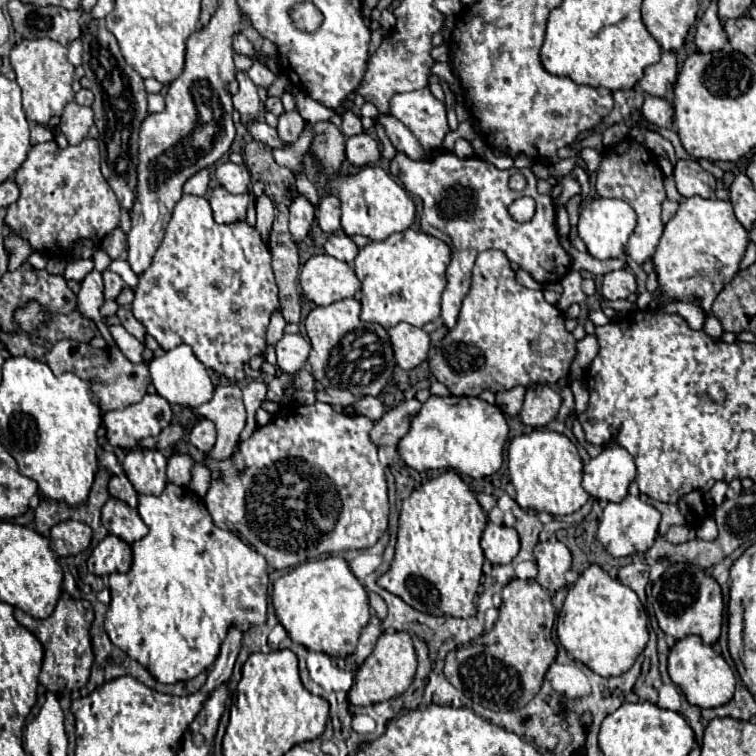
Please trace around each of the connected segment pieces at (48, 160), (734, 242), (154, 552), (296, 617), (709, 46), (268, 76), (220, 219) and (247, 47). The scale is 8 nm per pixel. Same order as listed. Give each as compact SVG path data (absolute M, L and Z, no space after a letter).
M83 139L79 145L69 145L67 149L59 149L55 141L39 143L31 147L25 163L15 175L15 183L21 189L17 203L9 205L5 223L9 229L19 231L35 251L43 255L51 255L51 251L61 245L61 253L69 253L77 239L91 239L101 243L101 239L119 227L119 201L111 191L109 183L103 179L99 169L99 147L95 139Z
M695 195L683 199L679 205L677 213L665 225L663 237L651 257L661 289L657 297L689 301L709 313L719 291L739 271L749 243L749 231L737 221L729 201Z
M167 483L165 491L159 495L159 497L151 497L151 495L139 495L139 507L137 507L141 519L147 523L149 527L149 533L135 541L131 545L133 549L133 565L131 569L123 575L123 577L109 577L109 591L111 591L111 603L109 603L109 609L107 609L107 615L105 615L105 631L109 635L109 639L119 647L123 649L129 657L133 657L135 661L139 661L143 667L147 667L147 671L159 679L161 683L179 683L179 681L189 681L193 677L197 677L201 671L209 669L213 665L213 661L217 659L219 655L219 647L227 635L227 629L231 625L237 625L241 627L243 631L247 631L251 625L259 625L259 623L265 623L267 619L267 607L268 607L268 585L269 577L267 577L267 561L263 555L259 555L253 547L249 547L247 543L243 543L243 539L233 533L233 531L223 531L219 527L215 527L203 499L193 493L189 487L179 487L179 485L173 485L173 483Z
M341 557L315 559L293 567L273 583L271 601L279 623L285 627L293 643L327 653L329 657L351 655L357 647L361 629L371 617L365 587Z
M712 1L703 17L697 21L695 29L695 45L699 51L719 51L727 43L727 33L717 17L717 1Z
M255 61L255 63L251 65L251 69L247 71L247 75L251 77L251 81L253 81L257 87L263 87L263 89L269 89L269 87L273 85L273 81L277 79L277 73L271 71L269 67L261 65L259 61Z
M217 185L209 191L209 205L213 209L213 217L217 223L233 223L245 219L249 207L249 195L233 195L225 187Z
M237 33L237 35L233 37L233 49L235 49L235 53L239 53L239 55L247 55L247 57L251 57L253 61L257 59L251 41L249 41L245 35L241 35L241 33Z

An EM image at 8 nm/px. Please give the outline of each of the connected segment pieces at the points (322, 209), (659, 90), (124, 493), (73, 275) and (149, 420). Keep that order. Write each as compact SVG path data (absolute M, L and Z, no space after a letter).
M327 195L319 203L319 219L317 219L317 223L325 233L335 233L339 229L339 219L341 219L339 201L333 195Z
M663 51L659 63L649 65L645 69L643 79L639 81L641 89L645 93L657 95L657 97L669 97L671 91L667 91L677 79L677 57L673 51Z
M123 473L111 477L109 493L111 493L111 497L125 501L129 507L137 507L137 491L133 489L131 481Z
M79 259L79 261L67 263L63 277L65 277L65 279L81 281L89 271L93 271L93 267L95 267L95 265L93 265L93 259Z
M147 393L143 401L127 409L109 411L103 415L109 443L123 449L133 449L143 439L159 435L171 423L171 419L171 405L157 393Z

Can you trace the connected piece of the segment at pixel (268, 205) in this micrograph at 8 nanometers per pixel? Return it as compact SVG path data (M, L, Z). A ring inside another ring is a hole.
M261 193L255 201L255 207L257 207L257 231L261 233L261 237L267 241L269 237L269 231L271 231L271 225L275 221L275 215L279 213L279 209L275 207L275 201L271 197L267 197L267 193Z

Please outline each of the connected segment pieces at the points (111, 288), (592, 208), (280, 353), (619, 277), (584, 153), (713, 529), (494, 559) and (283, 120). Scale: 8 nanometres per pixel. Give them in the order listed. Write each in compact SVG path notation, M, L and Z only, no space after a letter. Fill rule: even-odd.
M105 271L103 273L103 283L105 283L105 289L103 289L105 299L117 299L117 295L121 293L121 289L125 285L123 279L113 271Z
M595 199L589 205L585 205L579 213L579 237L583 239L583 243L587 245L587 251L597 257L597 259L615 259L621 257L627 245L629 235L635 229L635 221L637 215L631 209L629 203L621 201L621 199Z
M283 335L283 339L277 343L275 351L277 351L277 365L285 373L295 375L307 361L311 345L301 335Z
M621 269L621 271L611 271L603 277L601 295L609 301L619 301L627 299L631 293L635 293L635 289L637 289L635 275L629 269Z
M581 149L579 155L585 161L589 171L595 171L599 167L599 161L601 161L601 153L599 151L595 151L595 149Z
M707 517L707 519L701 523L701 527L697 529L697 537L703 539L703 541L715 541L717 535L719 535L719 533L717 533L717 525L715 525L713 517Z
M487 521L487 527L481 537L481 547L485 557L493 565L511 563L519 551L519 533L507 525L495 525Z
M285 111L283 115L279 115L277 133L285 143L295 143L297 137L301 135L303 127L305 127L305 121L297 111Z

